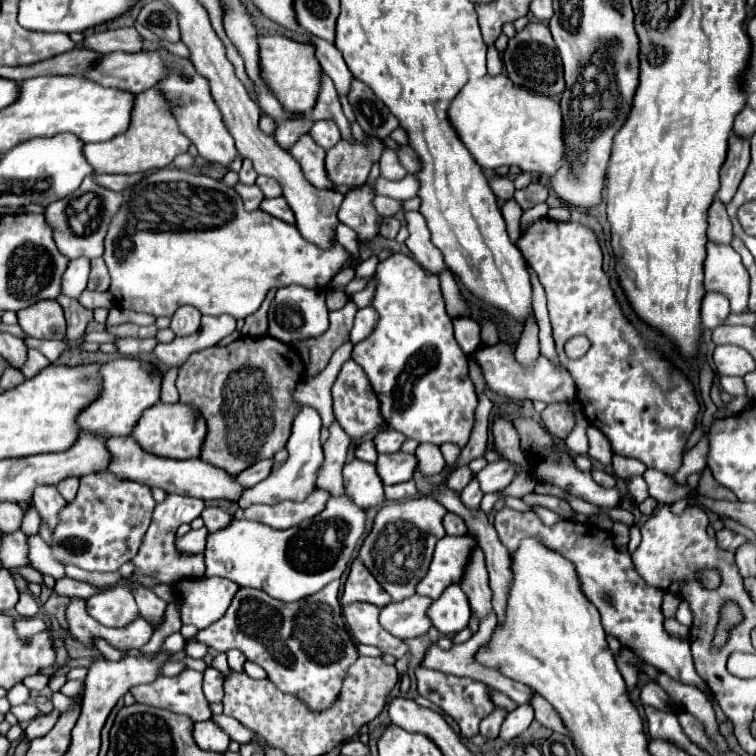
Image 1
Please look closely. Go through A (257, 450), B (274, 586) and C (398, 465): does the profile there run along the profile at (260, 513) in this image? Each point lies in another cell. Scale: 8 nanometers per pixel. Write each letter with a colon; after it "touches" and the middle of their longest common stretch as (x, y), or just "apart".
A: apart
B: touches (283, 528)
C: apart

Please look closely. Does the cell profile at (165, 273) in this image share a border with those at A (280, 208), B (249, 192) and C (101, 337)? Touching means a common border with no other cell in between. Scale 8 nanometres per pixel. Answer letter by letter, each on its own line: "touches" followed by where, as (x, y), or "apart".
A: touches (276, 217)
B: touches (243, 202)
C: apart

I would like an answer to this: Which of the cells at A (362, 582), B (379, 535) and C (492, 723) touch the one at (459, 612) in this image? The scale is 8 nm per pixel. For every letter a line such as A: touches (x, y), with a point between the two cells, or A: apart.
A: apart
B: apart
C: apart

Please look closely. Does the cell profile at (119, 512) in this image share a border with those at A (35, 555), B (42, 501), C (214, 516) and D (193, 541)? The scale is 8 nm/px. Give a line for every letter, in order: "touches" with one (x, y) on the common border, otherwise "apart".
A: touches (54, 557)
B: touches (58, 517)
C: apart
D: apart

